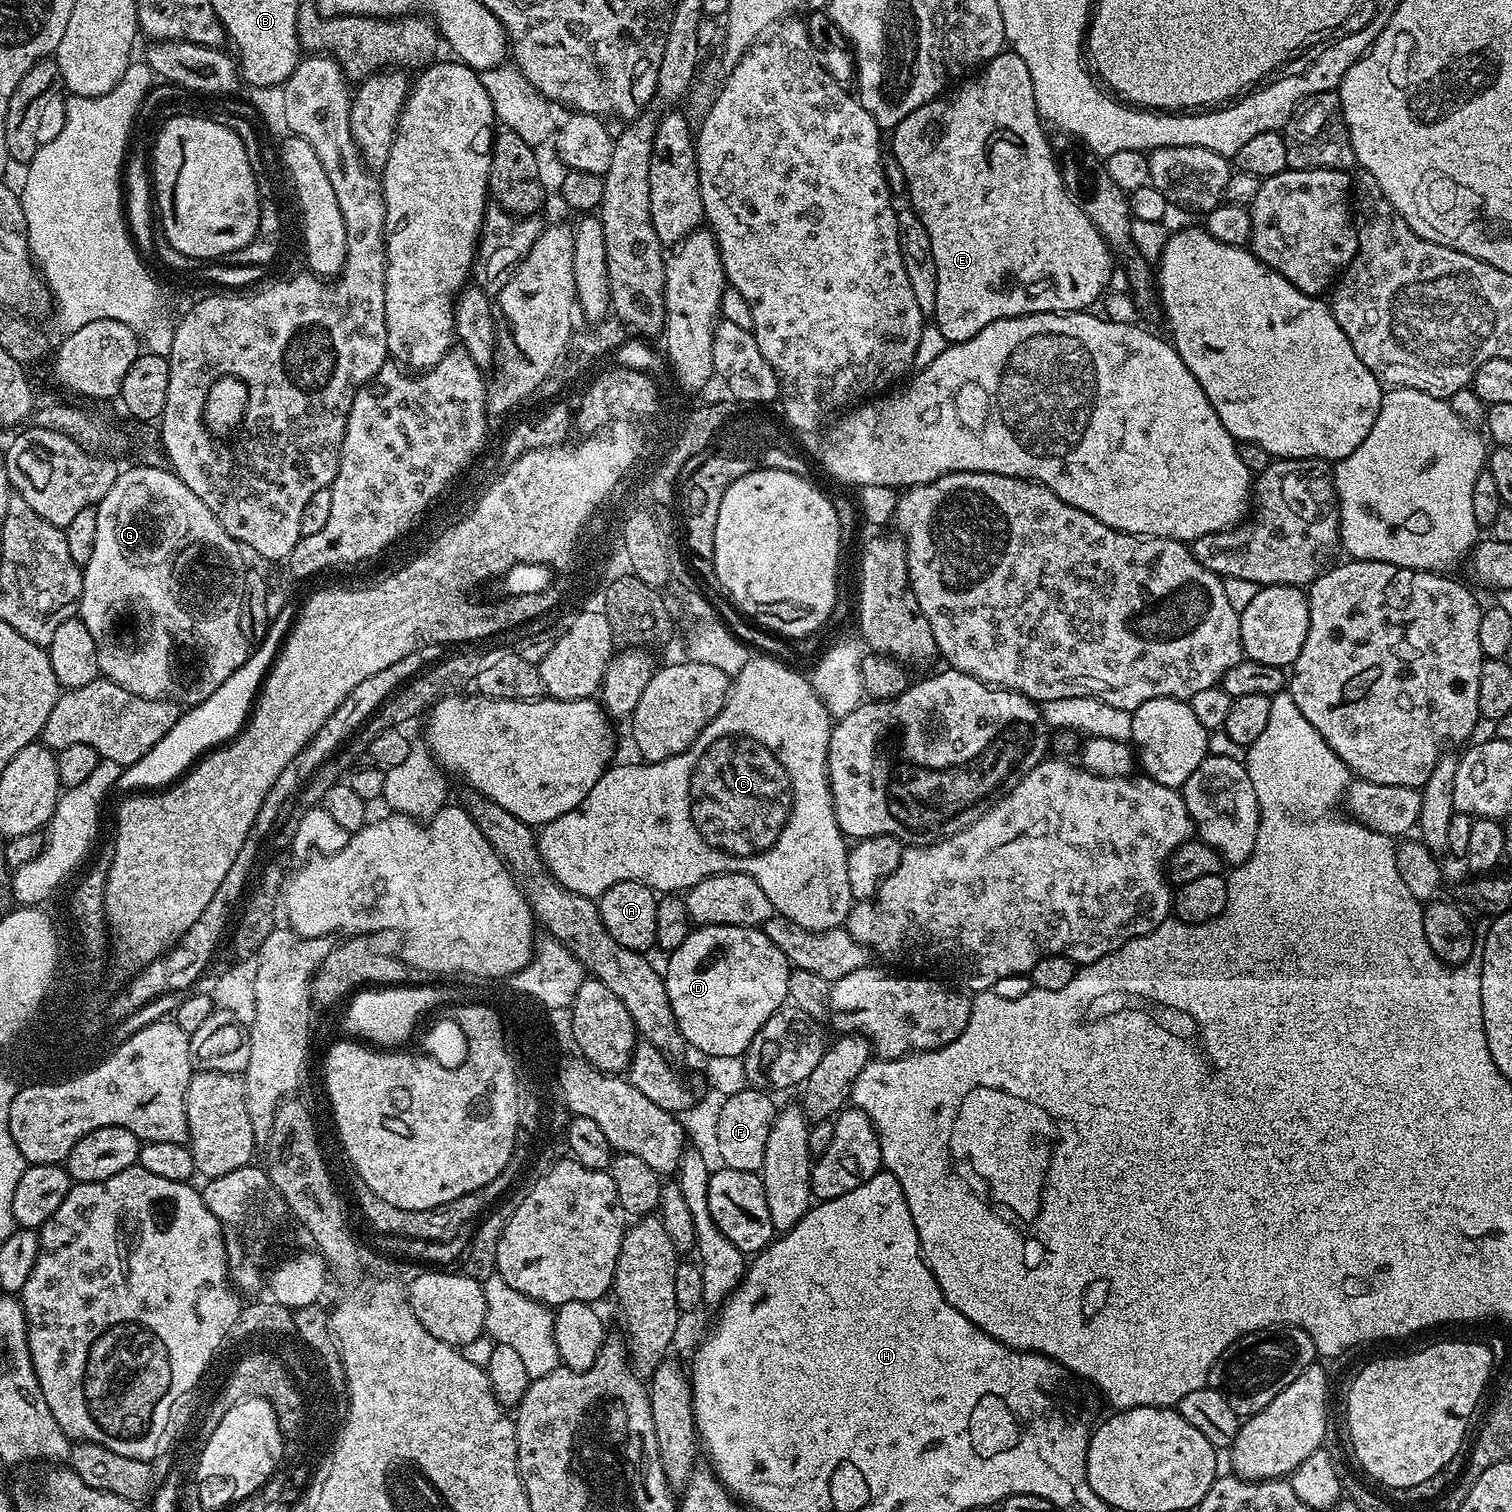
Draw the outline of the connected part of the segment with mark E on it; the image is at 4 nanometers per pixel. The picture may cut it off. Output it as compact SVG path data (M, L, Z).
M1005 50L983 65L980 74L977 80L965 79L959 85L961 88L949 100L937 98L929 104L918 106L918 110L902 118L902 122L898 122L890 132L891 155L898 162L898 166L902 166L906 196L912 199L910 207L918 214L918 218L922 218L922 226L930 236L938 278L937 306L934 313L936 328L945 336L945 341L953 344L961 344L964 340L974 338L974 334L990 326L990 322L1005 320L1011 316L1034 316L1037 312L1083 312L1092 302L1105 295L1104 287L1112 280L1114 253L1102 238L1100 231L1092 225L1088 215L1081 210L1077 197L1069 192L1067 184L1064 183L1061 165L1056 165L1056 160L1052 157L1052 148L1048 145L1047 134L1044 133L1045 125L1040 113L1036 111L1034 85L1026 62L1022 62L1015 50Z

